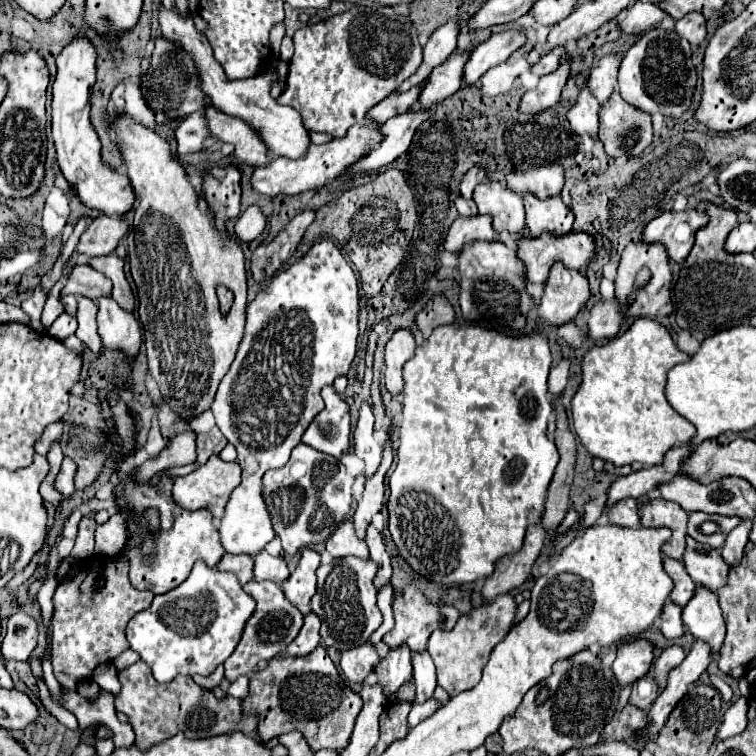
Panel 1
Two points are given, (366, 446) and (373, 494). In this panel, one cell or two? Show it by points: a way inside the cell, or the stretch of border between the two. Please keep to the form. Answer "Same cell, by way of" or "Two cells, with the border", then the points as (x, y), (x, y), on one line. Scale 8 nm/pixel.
Two cells, with the border (366, 478), (370, 478), (371, 474), (375, 473), (375, 470), (378, 468), (379, 462), (382, 460), (383, 449), (381, 445)

